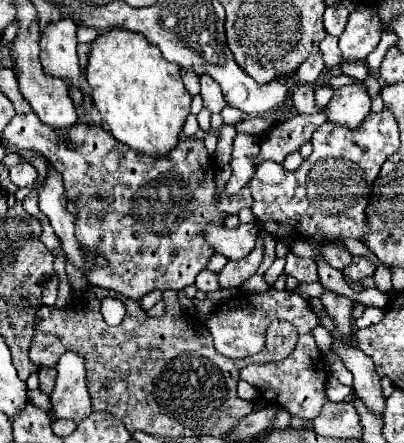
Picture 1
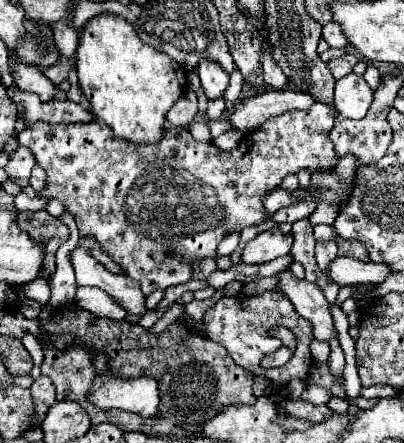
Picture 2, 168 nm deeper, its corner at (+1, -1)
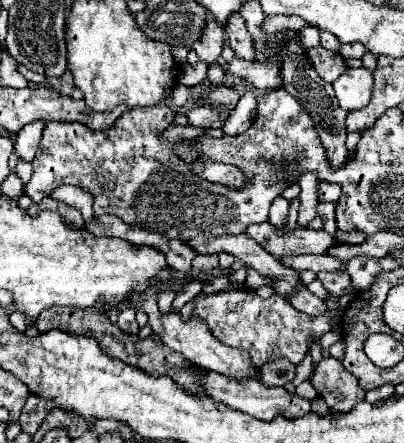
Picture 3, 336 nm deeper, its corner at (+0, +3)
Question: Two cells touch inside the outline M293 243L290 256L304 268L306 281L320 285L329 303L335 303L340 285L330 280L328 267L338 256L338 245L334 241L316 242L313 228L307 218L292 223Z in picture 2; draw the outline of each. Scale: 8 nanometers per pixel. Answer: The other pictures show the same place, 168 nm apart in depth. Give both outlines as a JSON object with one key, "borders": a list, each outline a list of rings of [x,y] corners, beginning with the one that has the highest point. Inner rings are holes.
{"borders":[[[[307,218],[300,219],[292,223],[293,243],[291,246],[290,256],[296,263],[301,263],[304,268],[304,278],[306,281],[320,285],[321,290],[325,293],[329,303],[335,303],[335,297],[340,291],[340,285],[333,280],[327,280],[325,274],[317,266],[317,260],[314,256],[314,239],[313,228]]],[[[330,240],[329,242],[316,242],[314,247],[314,256],[315,260],[317,260],[317,266],[320,271],[325,274],[325,278],[327,278],[327,280],[330,280],[328,267],[338,256],[337,246],[336,242]]]]}

